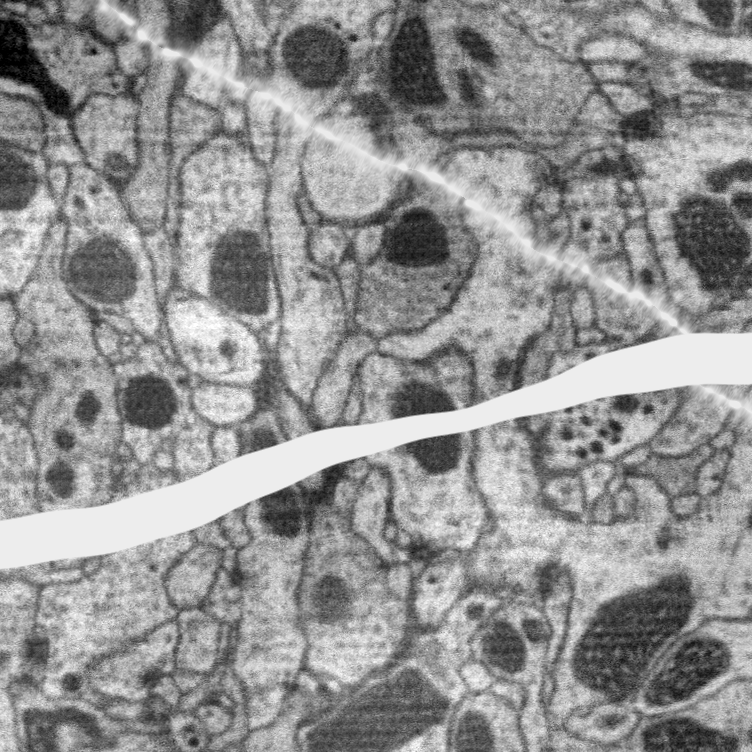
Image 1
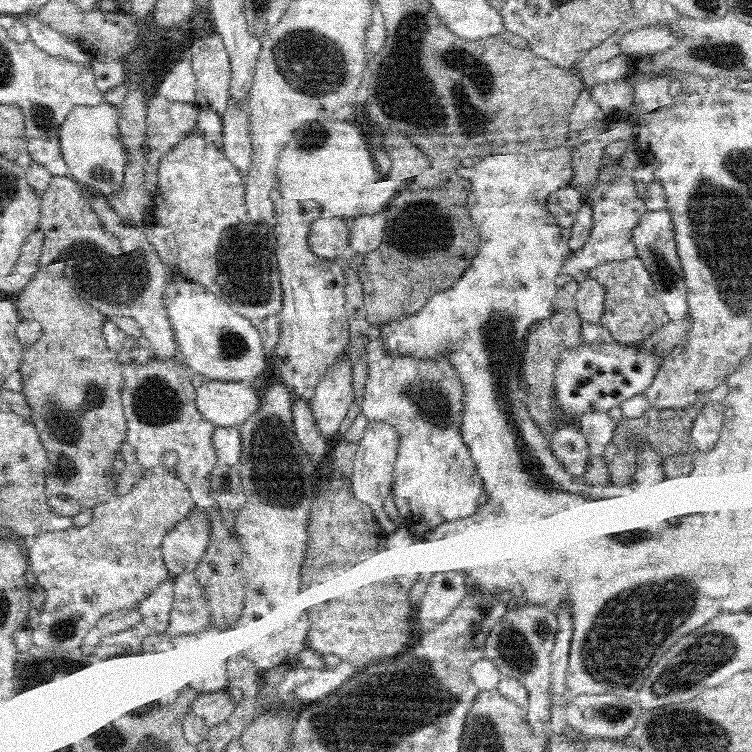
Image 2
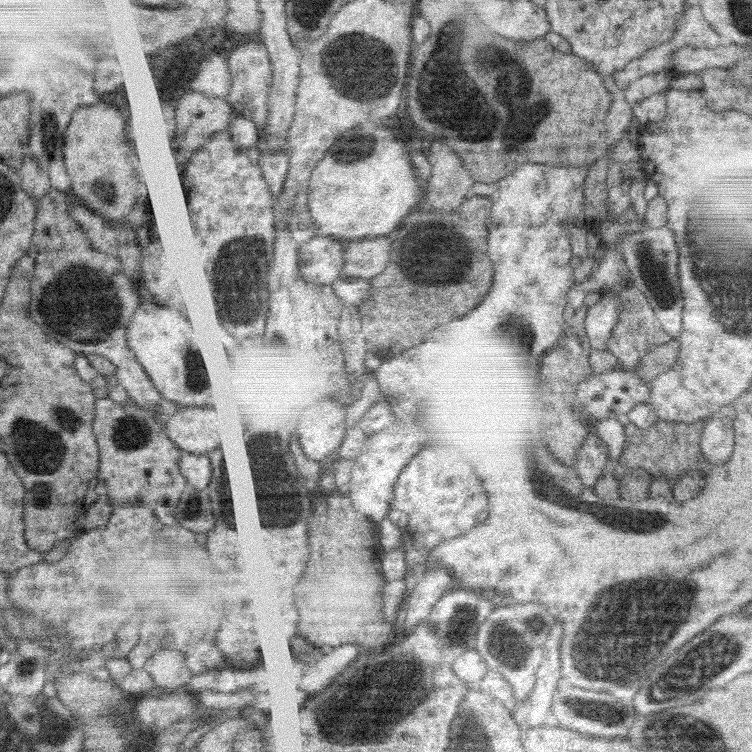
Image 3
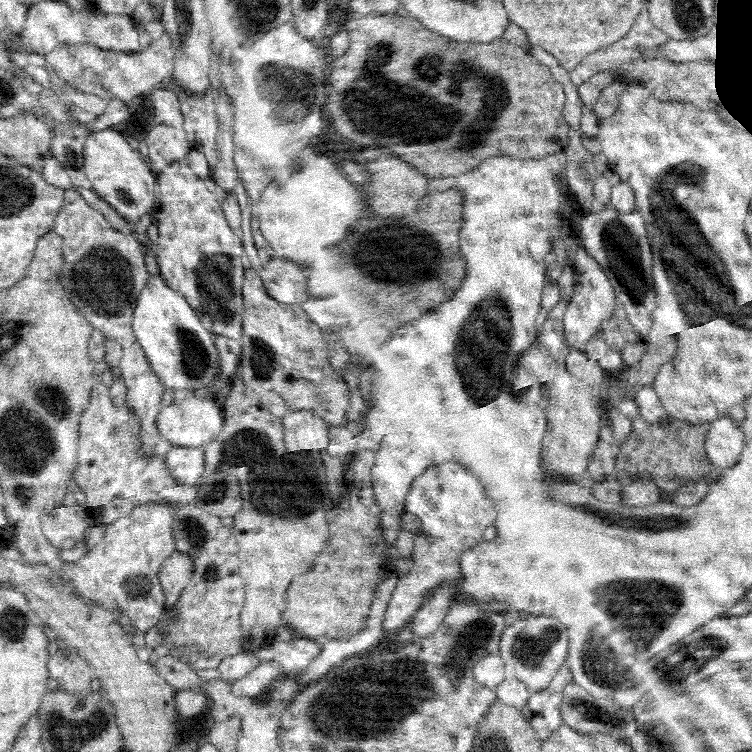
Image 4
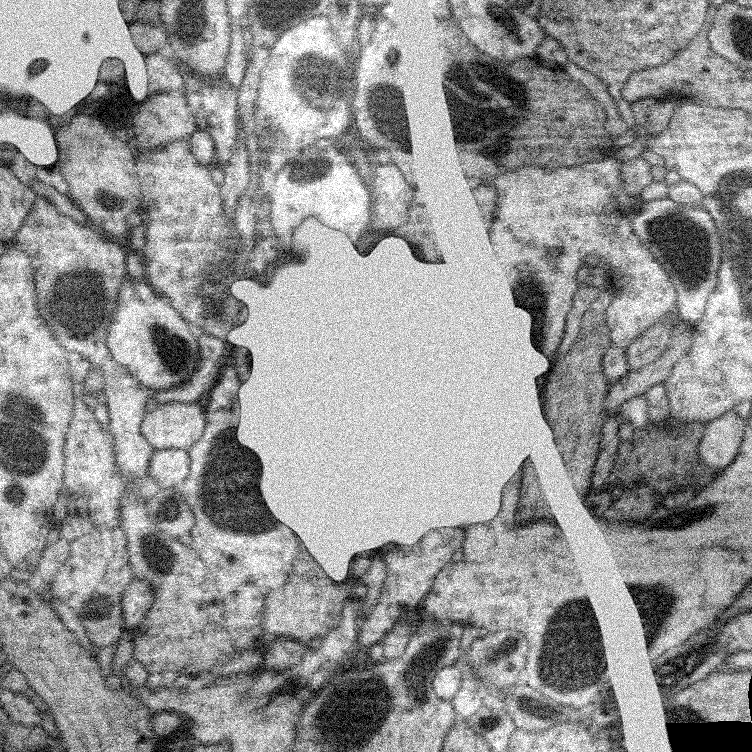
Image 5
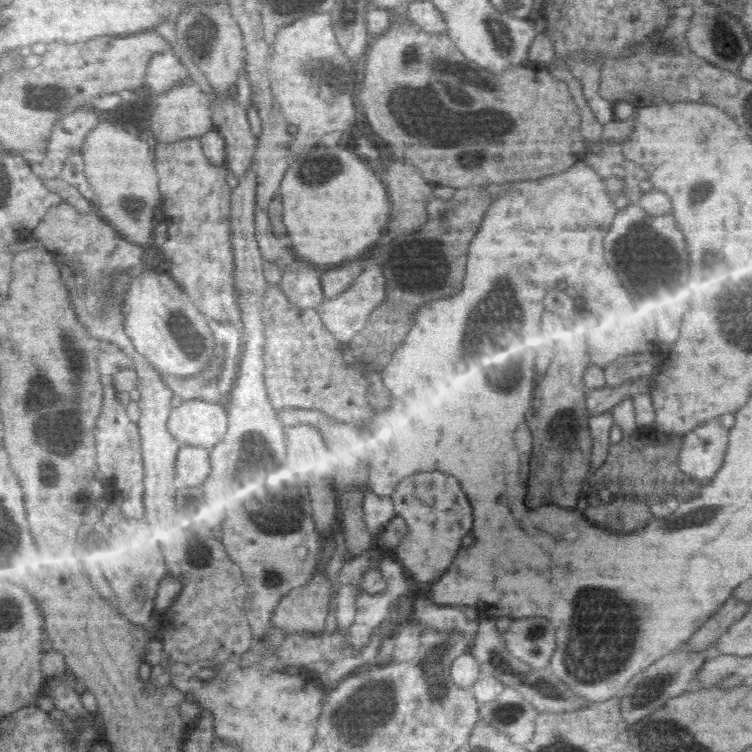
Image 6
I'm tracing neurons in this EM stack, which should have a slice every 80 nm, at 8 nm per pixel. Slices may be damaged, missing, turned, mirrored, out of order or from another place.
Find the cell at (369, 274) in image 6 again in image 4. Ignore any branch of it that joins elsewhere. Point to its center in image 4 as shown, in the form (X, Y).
(333, 311)

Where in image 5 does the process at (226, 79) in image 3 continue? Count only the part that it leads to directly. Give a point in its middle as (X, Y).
(157, 75)

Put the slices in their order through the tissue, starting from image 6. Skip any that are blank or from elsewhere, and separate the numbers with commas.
6, 5, 4, 3, 2, 1

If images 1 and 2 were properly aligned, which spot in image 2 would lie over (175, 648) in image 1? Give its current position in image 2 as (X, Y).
(172, 607)

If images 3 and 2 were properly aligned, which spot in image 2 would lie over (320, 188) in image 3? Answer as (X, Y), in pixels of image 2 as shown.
(287, 181)

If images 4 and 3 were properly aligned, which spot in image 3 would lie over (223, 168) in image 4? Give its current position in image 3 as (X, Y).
(272, 137)

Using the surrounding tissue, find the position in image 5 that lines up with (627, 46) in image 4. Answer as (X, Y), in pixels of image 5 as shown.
(682, 66)

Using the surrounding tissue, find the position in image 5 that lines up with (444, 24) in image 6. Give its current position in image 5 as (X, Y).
(459, 20)

